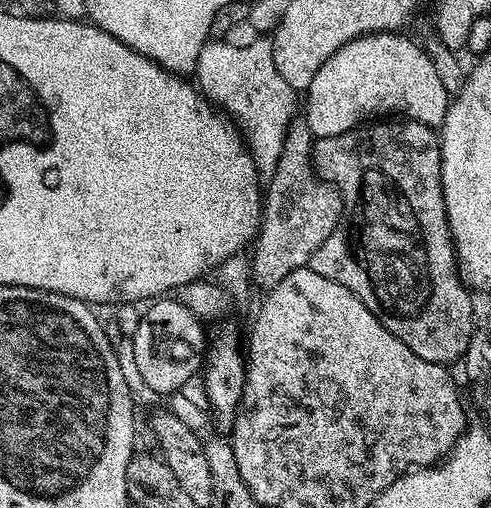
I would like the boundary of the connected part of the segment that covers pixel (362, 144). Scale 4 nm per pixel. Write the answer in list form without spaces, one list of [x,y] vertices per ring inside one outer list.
[[[373,120],[339,136],[327,136],[313,143],[311,159],[317,175],[333,183],[345,205],[341,222],[319,244],[308,267],[335,284],[343,284],[415,356],[440,366],[460,363],[473,338],[473,298],[461,280],[457,249],[453,246],[441,183],[441,143],[434,127],[408,120]]]

